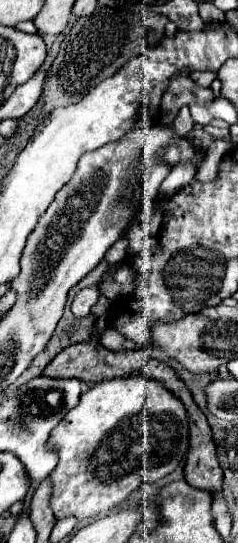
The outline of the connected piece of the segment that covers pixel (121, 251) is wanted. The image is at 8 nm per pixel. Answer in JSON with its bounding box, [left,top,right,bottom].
[104,236,129,265]

